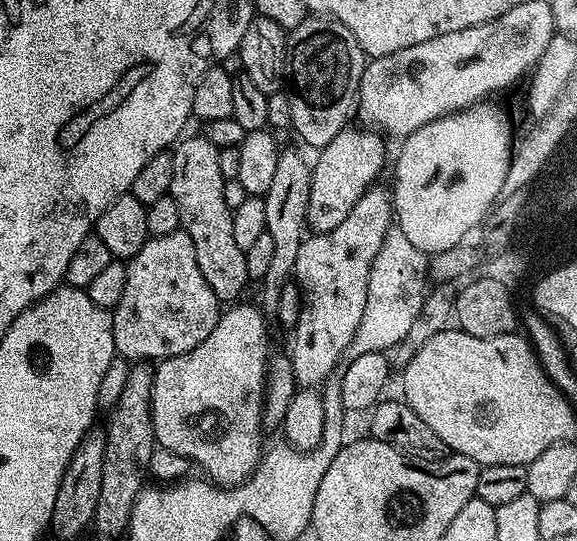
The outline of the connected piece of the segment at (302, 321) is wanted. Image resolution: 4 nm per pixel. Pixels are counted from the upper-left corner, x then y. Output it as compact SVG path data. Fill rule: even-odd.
M374 185L363 197L359 197L355 209L347 213L343 225L338 225L327 233L310 234L301 243L293 275L297 286L301 288L303 306L299 321L291 329L291 370L296 386L301 389L295 391L283 422L284 442L294 452L313 451L322 446L325 414L321 391L317 389L324 388L325 384L330 382L332 375L329 374L338 370L355 337L355 329L359 329L359 321L363 321L371 265L394 219L395 208L390 192L386 188L384 191L381 185ZM303 387L317 388L315 391L303 391Z

